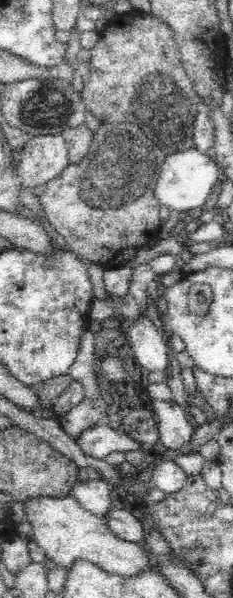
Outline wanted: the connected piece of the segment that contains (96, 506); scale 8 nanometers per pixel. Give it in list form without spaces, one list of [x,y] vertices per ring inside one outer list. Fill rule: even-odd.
[[[101,479],[90,480],[86,483],[74,484],[71,496],[92,514],[104,517],[108,510],[115,508],[113,506],[111,487]]]

